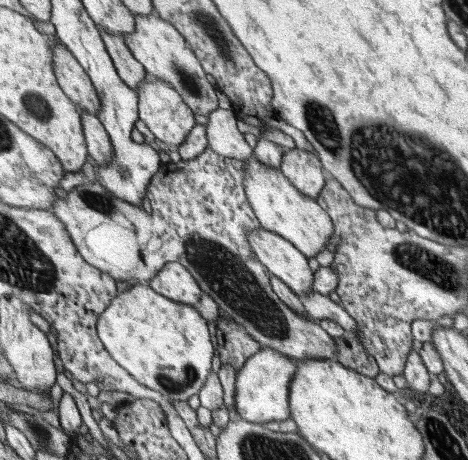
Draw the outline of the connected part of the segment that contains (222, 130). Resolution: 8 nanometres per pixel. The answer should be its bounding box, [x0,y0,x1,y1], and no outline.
[207,107,255,161]

